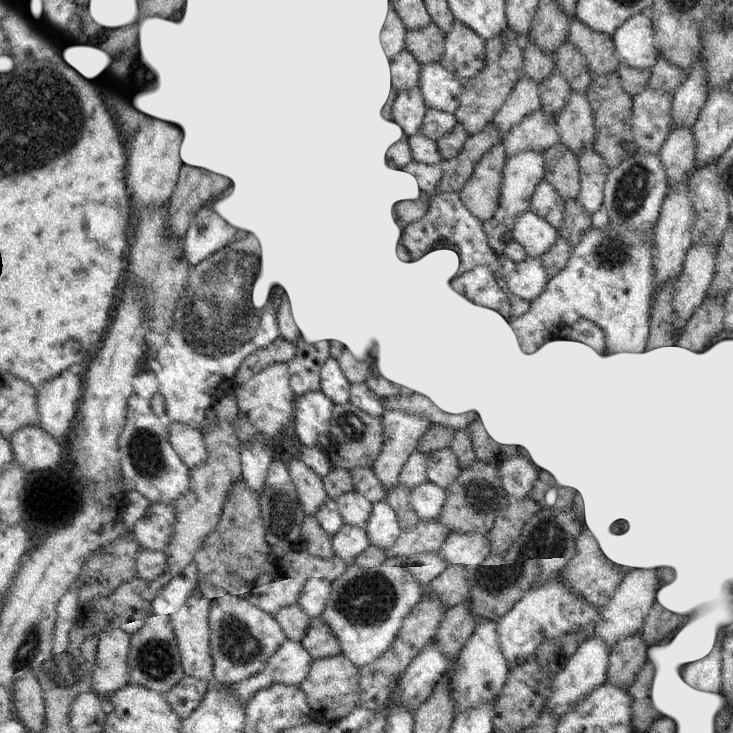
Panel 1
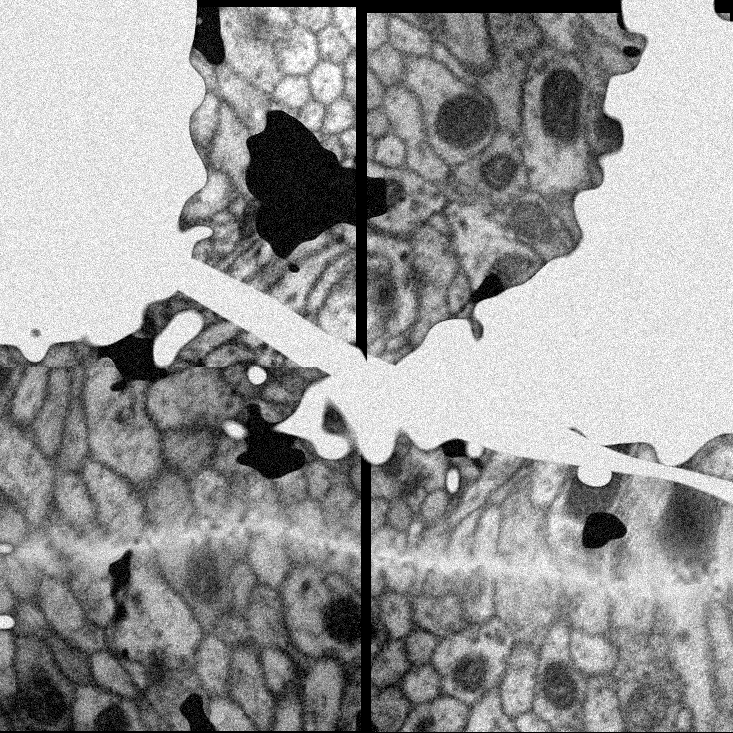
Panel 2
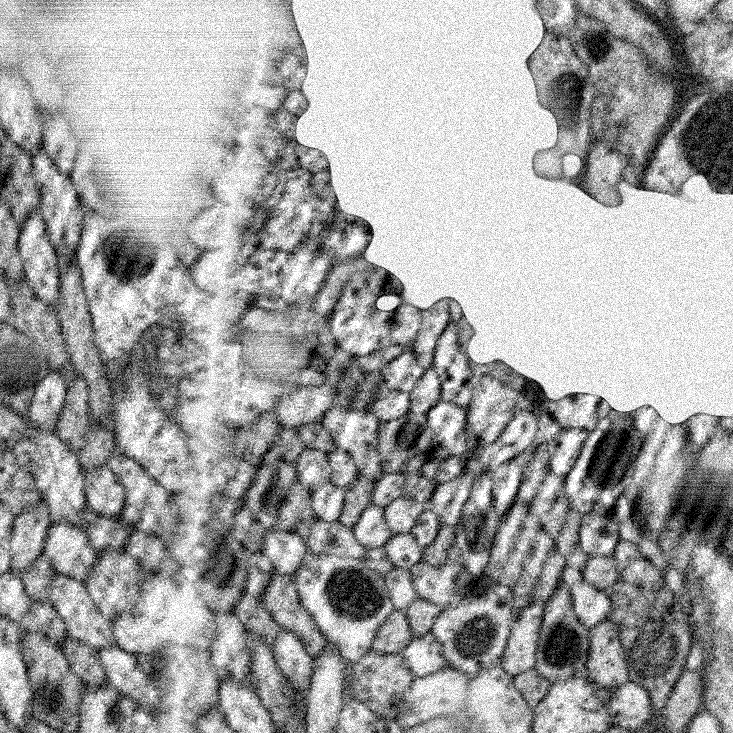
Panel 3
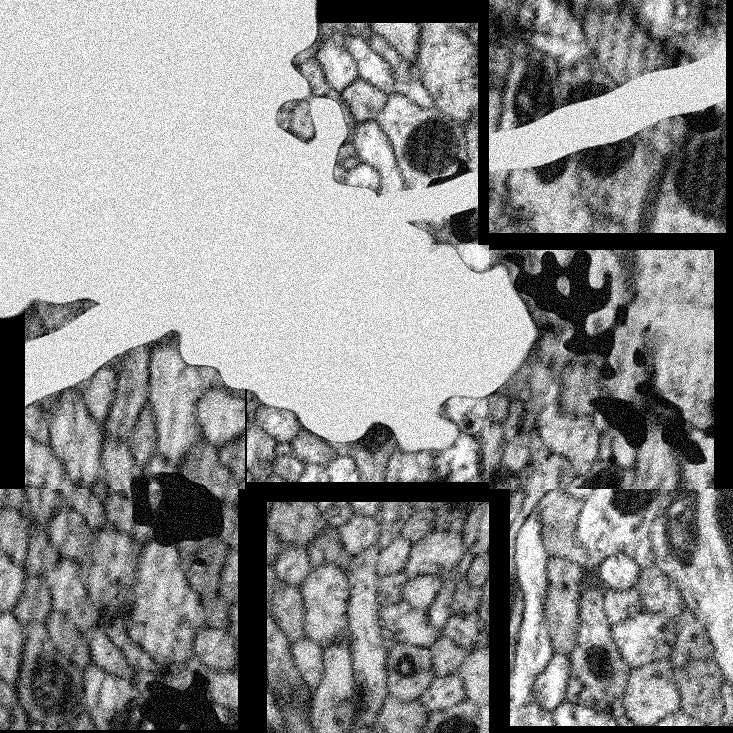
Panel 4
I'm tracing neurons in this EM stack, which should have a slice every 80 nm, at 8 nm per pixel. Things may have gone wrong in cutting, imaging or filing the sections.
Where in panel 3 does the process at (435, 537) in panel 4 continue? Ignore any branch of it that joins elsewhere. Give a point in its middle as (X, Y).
(401, 516)

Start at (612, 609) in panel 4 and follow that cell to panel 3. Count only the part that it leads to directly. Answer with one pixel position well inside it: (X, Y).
(600, 572)

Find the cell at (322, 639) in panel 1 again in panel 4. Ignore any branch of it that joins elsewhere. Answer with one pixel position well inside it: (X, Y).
(410, 671)

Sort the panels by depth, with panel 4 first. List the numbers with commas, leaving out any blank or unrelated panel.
4, 2, 3, 1

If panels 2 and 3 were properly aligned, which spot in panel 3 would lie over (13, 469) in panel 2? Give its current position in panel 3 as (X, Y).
(39, 453)

